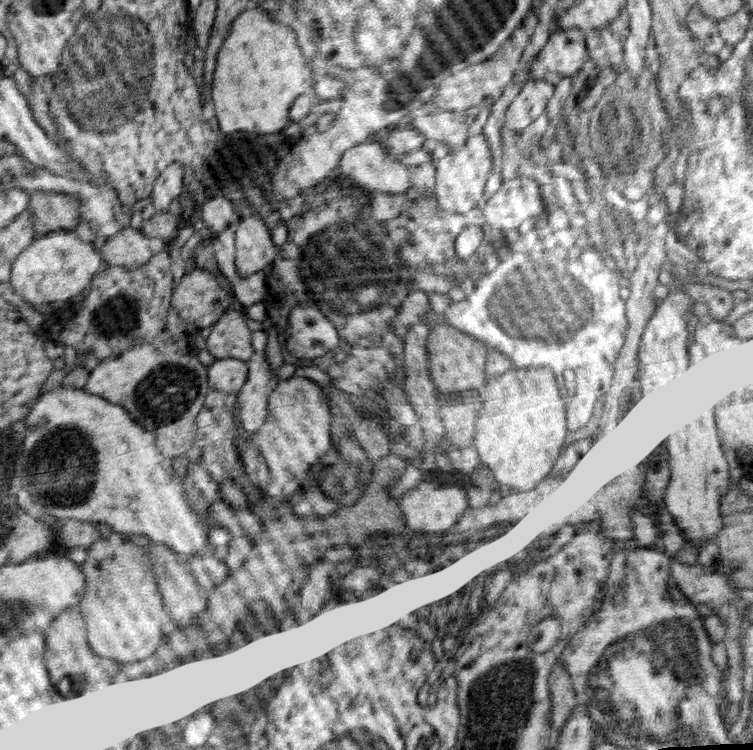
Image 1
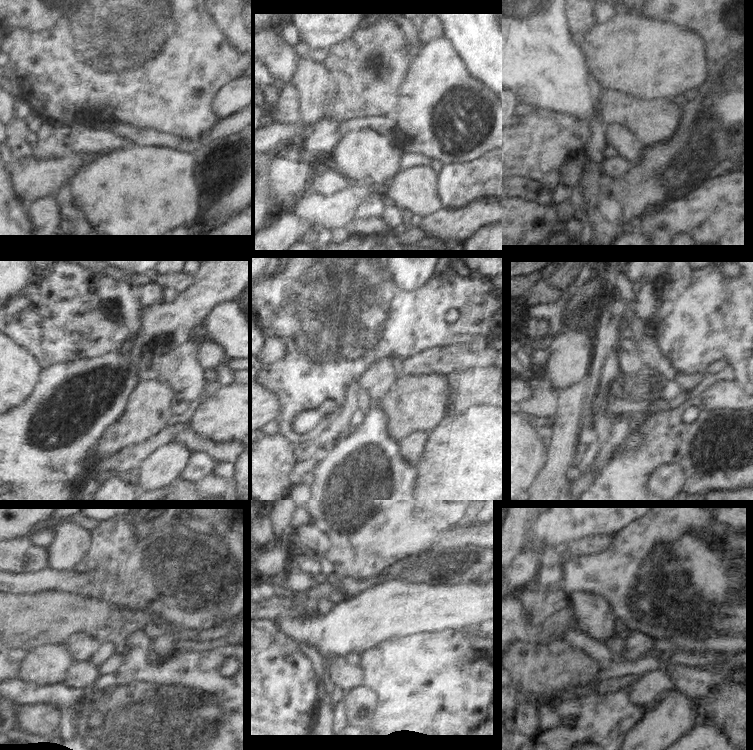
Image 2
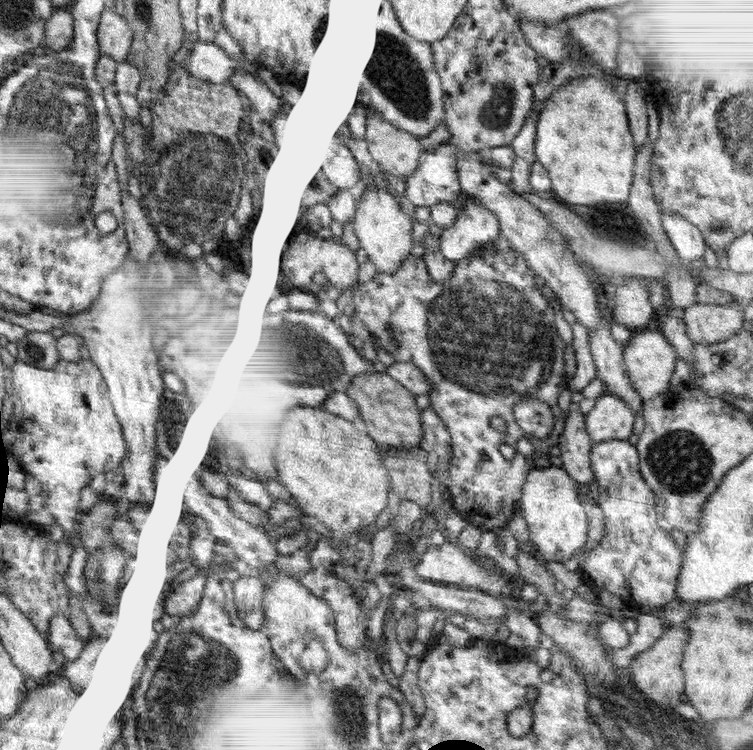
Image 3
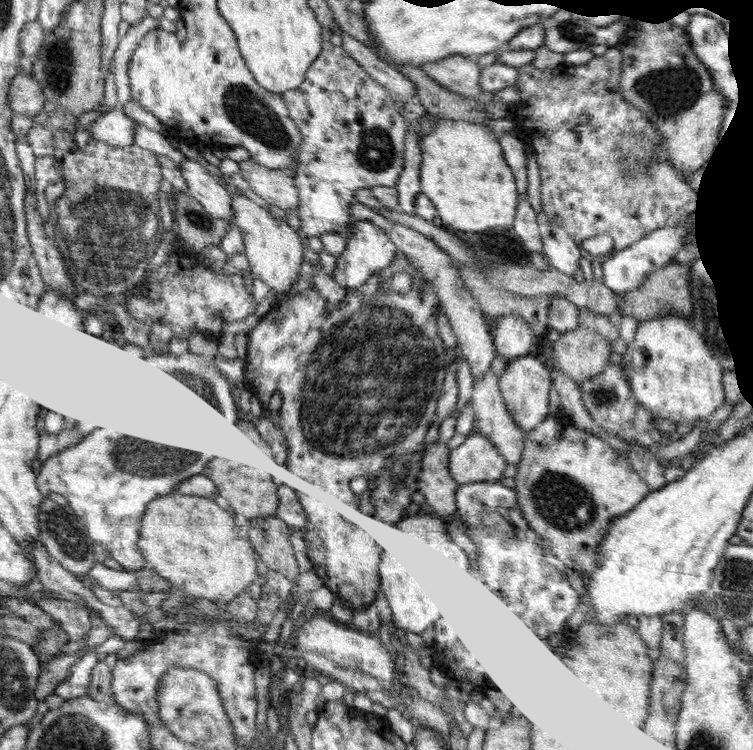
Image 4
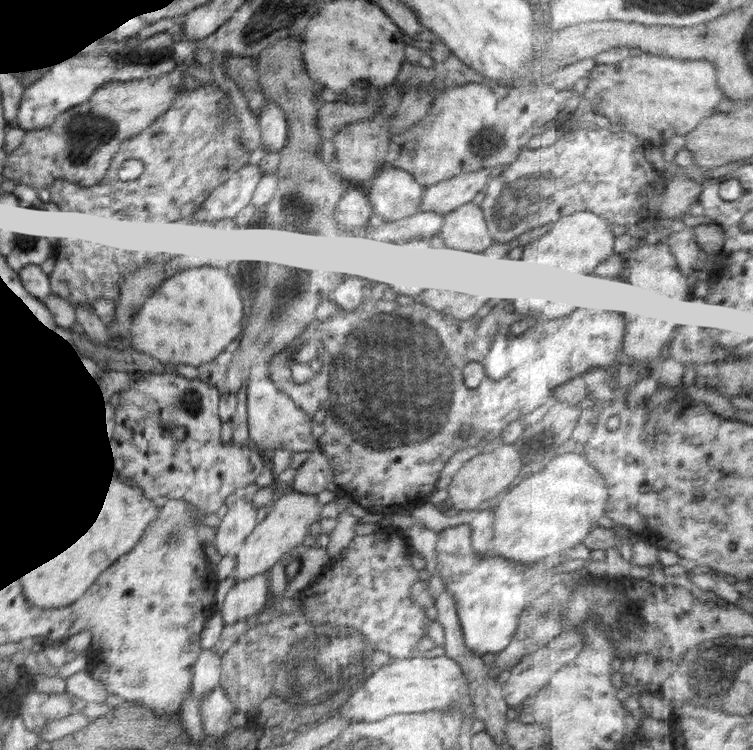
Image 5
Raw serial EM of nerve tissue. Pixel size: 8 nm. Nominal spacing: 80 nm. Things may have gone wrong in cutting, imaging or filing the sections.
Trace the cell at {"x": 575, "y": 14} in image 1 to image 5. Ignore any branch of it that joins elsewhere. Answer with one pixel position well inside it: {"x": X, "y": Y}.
{"x": 217, "y": 711}

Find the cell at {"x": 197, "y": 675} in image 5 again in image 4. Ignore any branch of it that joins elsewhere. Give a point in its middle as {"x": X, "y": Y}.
{"x": 160, "y": 144}

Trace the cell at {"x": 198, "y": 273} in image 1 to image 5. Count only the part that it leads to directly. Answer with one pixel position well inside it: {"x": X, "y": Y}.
{"x": 395, "y": 194}

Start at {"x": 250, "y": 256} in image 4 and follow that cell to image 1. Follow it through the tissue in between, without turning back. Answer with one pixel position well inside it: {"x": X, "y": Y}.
{"x": 461, "y": 177}

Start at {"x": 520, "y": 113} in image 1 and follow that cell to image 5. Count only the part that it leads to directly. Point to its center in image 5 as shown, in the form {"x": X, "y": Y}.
{"x": 246, "y": 598}

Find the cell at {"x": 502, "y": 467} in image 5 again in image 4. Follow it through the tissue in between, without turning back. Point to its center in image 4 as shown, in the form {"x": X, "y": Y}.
{"x": 245, "y": 483}

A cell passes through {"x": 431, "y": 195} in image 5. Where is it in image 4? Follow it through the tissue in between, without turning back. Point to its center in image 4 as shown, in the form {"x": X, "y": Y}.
{"x": 493, "y": 419}

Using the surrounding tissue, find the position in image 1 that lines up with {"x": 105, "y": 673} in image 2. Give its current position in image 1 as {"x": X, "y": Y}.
{"x": 727, "y": 50}

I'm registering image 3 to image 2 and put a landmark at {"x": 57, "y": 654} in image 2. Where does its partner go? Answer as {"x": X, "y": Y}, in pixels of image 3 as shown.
{"x": 122, "y": 51}

